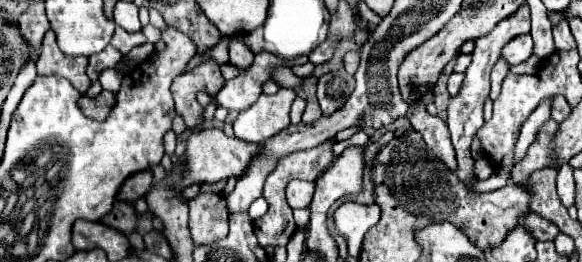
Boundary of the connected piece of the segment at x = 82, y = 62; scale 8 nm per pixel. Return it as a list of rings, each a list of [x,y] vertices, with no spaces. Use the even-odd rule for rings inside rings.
[[[48,31],[44,35],[36,67],[38,67],[38,75],[60,75],[60,77],[66,77],[72,85],[76,85],[76,89],[80,93],[86,93],[86,89],[90,87],[90,79],[86,75],[88,57],[64,55],[58,49],[56,35],[52,31]]]

